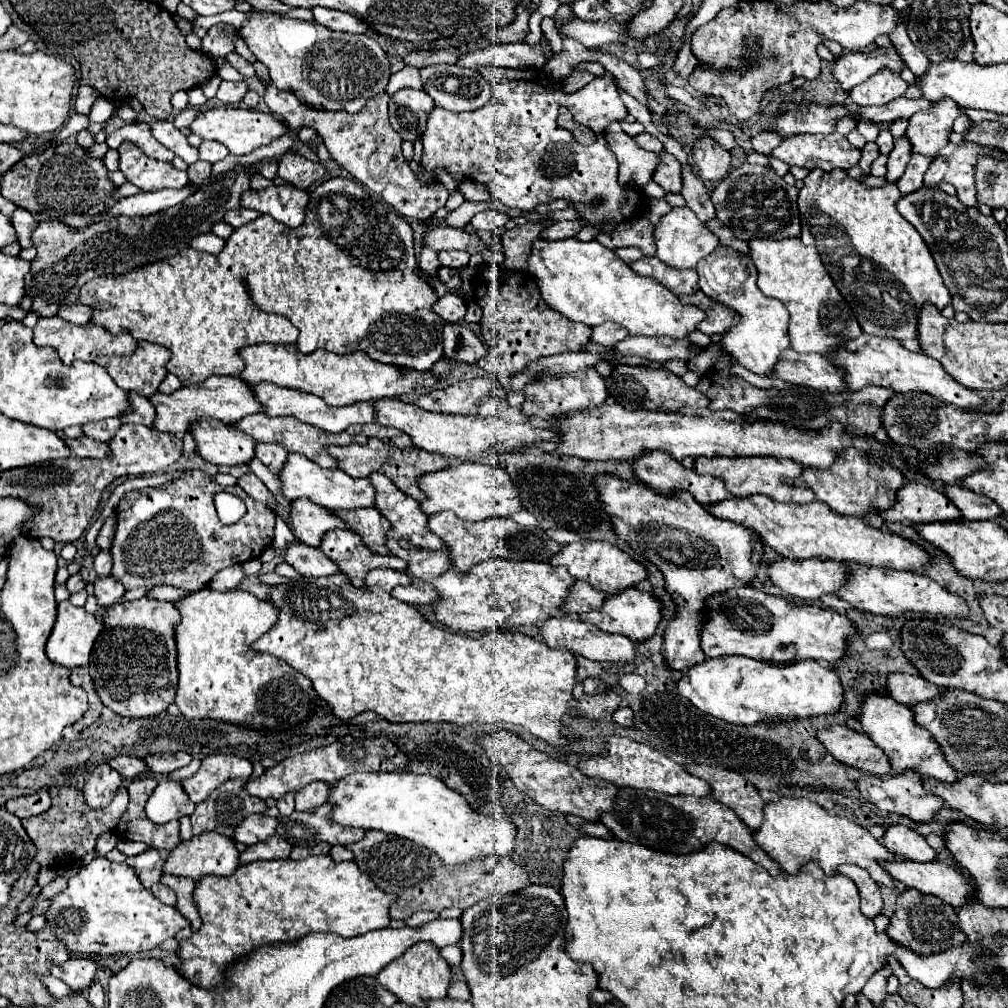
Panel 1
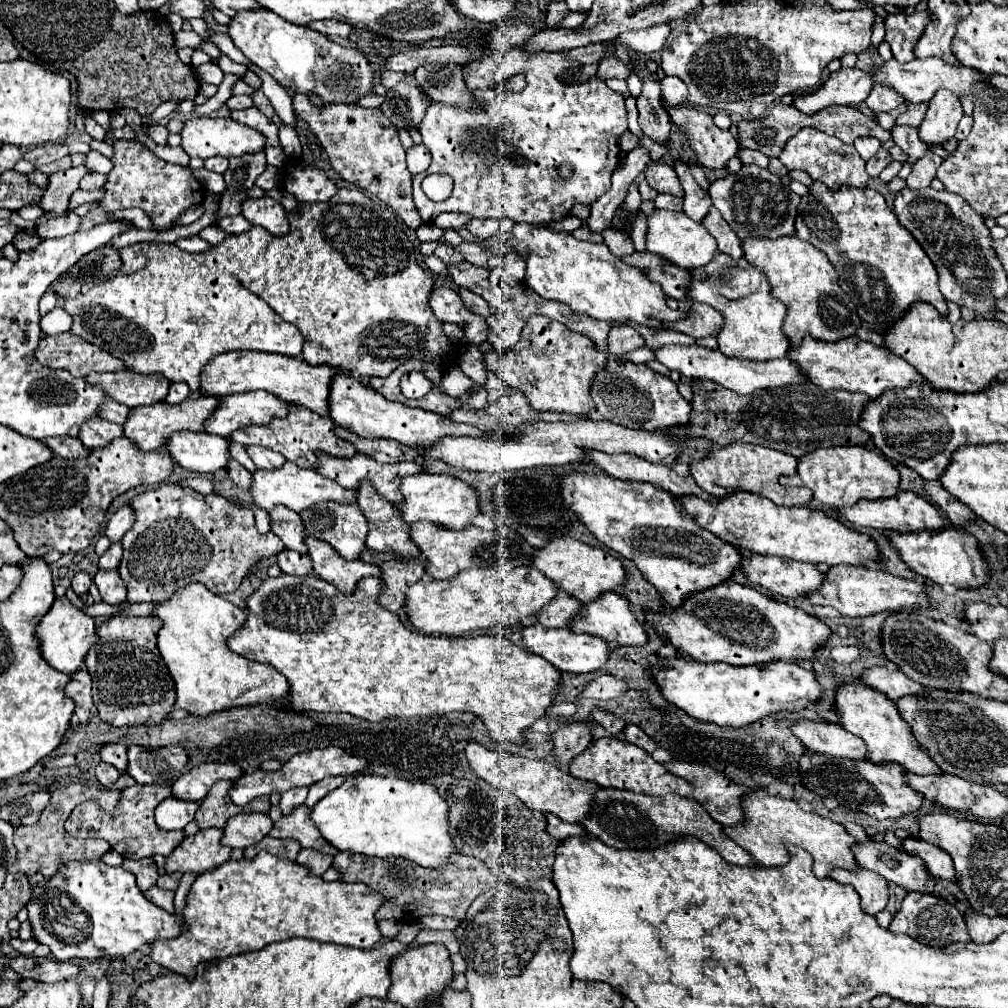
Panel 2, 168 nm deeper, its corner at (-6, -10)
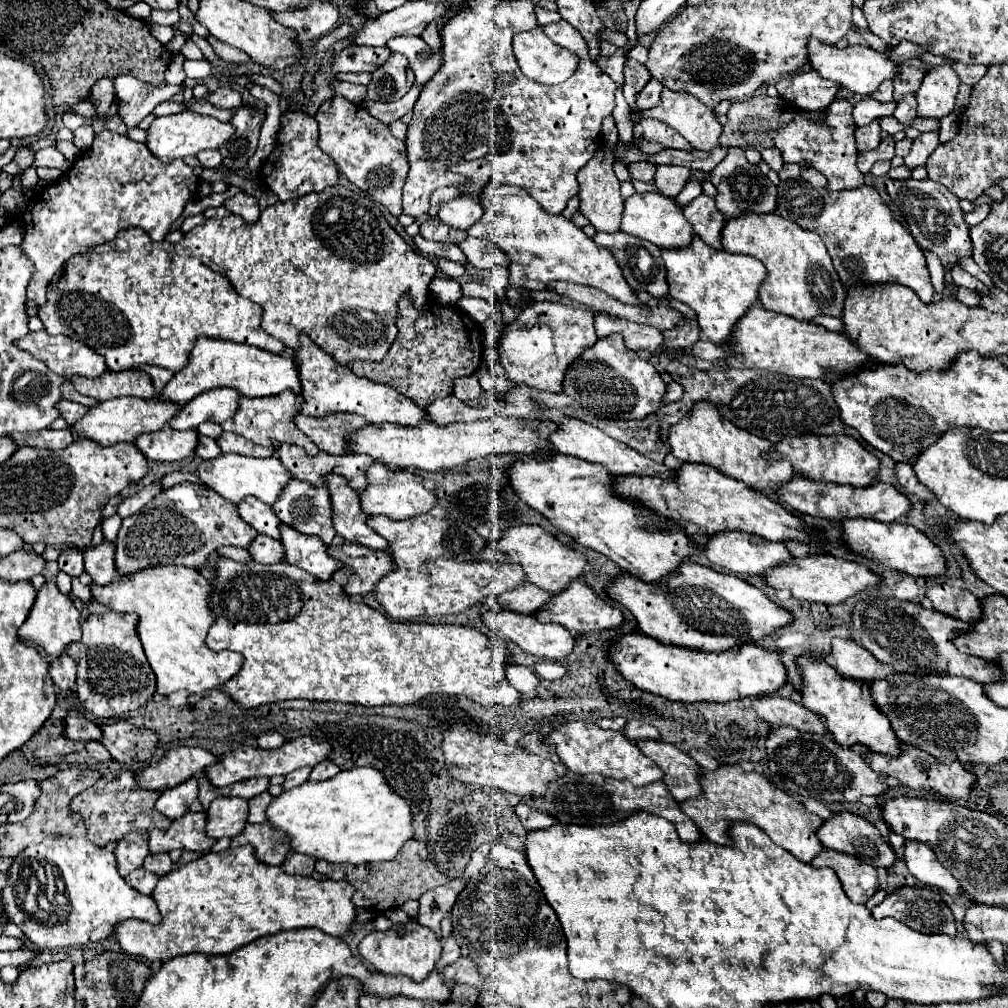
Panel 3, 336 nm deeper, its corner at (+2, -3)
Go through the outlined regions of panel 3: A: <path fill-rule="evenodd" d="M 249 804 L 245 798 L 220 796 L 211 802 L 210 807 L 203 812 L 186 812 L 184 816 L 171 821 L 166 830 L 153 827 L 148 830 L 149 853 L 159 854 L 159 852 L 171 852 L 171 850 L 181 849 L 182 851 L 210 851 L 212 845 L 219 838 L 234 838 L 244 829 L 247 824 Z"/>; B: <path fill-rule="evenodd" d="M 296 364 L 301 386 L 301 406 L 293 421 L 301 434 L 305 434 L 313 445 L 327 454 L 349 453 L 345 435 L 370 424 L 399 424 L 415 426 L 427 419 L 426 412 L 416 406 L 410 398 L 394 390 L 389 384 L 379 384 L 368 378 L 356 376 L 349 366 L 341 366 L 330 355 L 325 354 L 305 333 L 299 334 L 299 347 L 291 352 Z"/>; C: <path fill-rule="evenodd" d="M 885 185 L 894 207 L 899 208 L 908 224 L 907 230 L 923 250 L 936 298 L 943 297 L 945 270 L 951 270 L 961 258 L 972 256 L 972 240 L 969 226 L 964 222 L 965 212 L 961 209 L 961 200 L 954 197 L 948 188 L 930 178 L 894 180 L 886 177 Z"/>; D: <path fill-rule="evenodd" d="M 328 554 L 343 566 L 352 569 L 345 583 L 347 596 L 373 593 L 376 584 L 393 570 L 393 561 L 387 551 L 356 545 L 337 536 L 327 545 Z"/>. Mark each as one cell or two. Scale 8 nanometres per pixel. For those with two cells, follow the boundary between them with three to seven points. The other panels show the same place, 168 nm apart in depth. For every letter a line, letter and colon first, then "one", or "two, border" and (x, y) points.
A: two, border (205, 810), (204, 832), (216, 840)
B: two, border (299, 413), (318, 416), (325, 412), (355, 412), (359, 413), (367, 422)
C: two, border (923, 250), (929, 249), (946, 268)
D: one

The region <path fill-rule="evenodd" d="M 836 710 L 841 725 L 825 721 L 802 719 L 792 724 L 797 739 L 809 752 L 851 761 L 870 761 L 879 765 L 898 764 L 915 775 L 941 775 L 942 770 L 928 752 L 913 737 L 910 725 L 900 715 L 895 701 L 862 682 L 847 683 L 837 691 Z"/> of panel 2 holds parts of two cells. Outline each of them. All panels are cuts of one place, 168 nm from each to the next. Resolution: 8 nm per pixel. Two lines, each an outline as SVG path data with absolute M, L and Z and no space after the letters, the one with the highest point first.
M862 682L847 683L837 691L836 710L841 719L841 727L846 731L861 737L867 746L867 761L882 764L898 764L906 769L906 772L915 775L941 775L942 770L928 752L919 745L913 737L910 725L900 715L895 701L884 696L880 691L867 687Z
M802 719L792 724L791 728L809 752L851 761L867 760L868 750L864 740L846 731L841 725Z

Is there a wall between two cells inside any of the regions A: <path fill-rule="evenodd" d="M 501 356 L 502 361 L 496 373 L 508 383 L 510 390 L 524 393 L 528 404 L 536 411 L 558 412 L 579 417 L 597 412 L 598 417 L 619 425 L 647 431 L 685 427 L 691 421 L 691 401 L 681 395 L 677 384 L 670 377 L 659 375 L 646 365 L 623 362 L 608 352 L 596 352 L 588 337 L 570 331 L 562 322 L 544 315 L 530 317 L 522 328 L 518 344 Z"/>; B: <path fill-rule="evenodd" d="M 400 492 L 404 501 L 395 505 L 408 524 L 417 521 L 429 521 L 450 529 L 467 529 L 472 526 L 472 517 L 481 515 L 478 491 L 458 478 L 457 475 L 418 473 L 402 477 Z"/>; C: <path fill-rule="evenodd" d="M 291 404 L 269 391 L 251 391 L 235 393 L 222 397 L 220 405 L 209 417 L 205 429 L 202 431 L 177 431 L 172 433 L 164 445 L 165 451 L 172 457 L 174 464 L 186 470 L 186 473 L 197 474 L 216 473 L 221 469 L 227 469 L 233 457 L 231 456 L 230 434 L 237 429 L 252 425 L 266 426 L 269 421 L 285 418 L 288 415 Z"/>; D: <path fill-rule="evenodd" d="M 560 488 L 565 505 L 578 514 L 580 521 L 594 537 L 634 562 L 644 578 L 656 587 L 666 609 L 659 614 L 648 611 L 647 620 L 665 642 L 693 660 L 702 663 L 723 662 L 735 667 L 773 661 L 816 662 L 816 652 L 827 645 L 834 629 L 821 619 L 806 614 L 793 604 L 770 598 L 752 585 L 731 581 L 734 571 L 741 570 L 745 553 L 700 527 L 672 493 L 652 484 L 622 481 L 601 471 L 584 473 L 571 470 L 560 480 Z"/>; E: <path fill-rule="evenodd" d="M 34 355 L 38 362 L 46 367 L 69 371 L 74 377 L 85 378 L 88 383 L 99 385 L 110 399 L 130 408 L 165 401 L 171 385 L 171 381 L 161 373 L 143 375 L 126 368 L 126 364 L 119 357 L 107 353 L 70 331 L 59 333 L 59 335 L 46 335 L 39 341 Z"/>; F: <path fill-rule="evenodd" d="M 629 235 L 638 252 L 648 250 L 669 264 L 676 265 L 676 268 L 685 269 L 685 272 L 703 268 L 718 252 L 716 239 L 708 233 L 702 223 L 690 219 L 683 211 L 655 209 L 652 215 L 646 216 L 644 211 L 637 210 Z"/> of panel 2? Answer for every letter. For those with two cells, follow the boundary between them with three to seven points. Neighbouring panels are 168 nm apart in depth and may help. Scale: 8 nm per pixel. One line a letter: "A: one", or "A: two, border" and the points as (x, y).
A: two, border (609, 355), (605, 367), (591, 382), (590, 394), (596, 411)
B: one
C: two, border (202, 430), (215, 434), (228, 438)
D: two, border (729, 580), (725, 580), (717, 586), (695, 592), (678, 608), (666, 608)
E: two, border (125, 368), (112, 371), (93, 371), (85, 378)
F: two, border (647, 216), (645, 233), (645, 247), (647, 249)

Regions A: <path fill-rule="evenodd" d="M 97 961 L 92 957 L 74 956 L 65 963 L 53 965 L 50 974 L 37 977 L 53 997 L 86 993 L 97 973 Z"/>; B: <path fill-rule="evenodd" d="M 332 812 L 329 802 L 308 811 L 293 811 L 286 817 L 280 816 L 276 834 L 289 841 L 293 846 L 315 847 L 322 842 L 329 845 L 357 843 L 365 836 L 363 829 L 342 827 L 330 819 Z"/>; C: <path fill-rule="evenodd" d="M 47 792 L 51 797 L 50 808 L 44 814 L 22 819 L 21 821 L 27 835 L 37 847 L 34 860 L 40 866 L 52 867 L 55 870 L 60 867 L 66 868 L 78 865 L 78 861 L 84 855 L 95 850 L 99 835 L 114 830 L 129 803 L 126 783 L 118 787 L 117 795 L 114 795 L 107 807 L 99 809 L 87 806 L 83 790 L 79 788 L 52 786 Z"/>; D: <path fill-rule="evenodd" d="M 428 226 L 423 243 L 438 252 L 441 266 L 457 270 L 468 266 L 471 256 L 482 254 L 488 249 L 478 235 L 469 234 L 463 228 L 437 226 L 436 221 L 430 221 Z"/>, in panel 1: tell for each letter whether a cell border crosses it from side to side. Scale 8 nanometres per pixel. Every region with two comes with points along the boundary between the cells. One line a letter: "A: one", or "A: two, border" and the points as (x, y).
A: two, border (50, 974), (59, 978), (75, 991)
B: one
C: one
D: two, border (438, 252), (445, 249), (461, 249), (466, 250), (471, 255)

